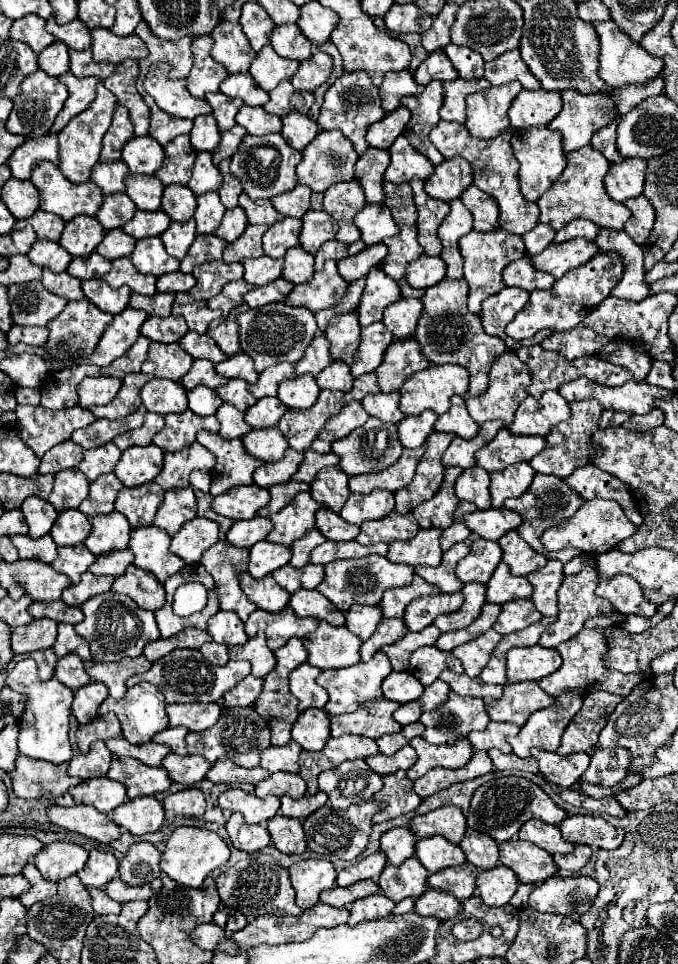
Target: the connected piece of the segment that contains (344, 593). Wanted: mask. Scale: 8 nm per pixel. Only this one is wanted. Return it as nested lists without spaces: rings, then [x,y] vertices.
[[[365,556],[359,560],[335,560],[325,564],[325,580],[317,590],[329,598],[341,612],[347,612],[353,604],[379,604],[385,590],[403,588],[411,584],[413,568],[405,564],[393,564],[383,556]]]

